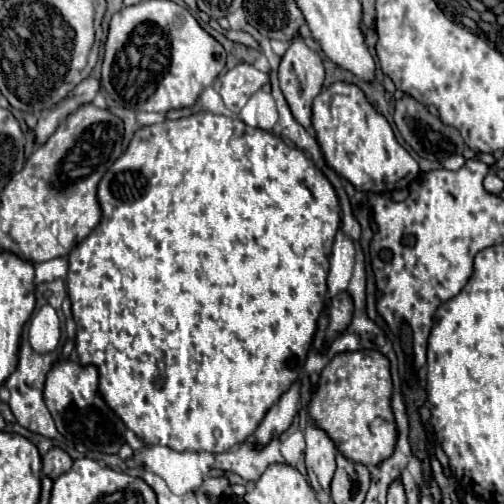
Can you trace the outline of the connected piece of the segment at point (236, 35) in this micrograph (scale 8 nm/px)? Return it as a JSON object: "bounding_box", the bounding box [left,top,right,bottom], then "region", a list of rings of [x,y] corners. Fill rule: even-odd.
{"bounding_box":[226,29,260,50],"region":[[[230,29],[227,32],[226,36],[231,41],[260,50],[260,46],[258,42],[247,32],[244,32],[242,30],[236,31],[236,30]]]}

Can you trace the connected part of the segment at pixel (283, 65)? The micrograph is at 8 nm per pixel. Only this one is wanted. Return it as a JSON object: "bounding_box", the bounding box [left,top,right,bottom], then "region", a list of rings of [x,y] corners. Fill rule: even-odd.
{"bounding_box":[278,35,324,129],"region":[[[296,35],[290,41],[290,45],[288,45],[288,49],[286,49],[286,53],[284,53],[282,61],[280,61],[278,79],[280,79],[282,93],[284,93],[284,97],[286,97],[288,105],[290,105],[290,111],[294,113],[294,119],[300,125],[304,125],[306,129],[310,129],[312,127],[312,101],[320,93],[320,89],[324,85],[324,65],[322,65],[320,55],[316,51],[312,51],[304,43],[302,35]]]}

